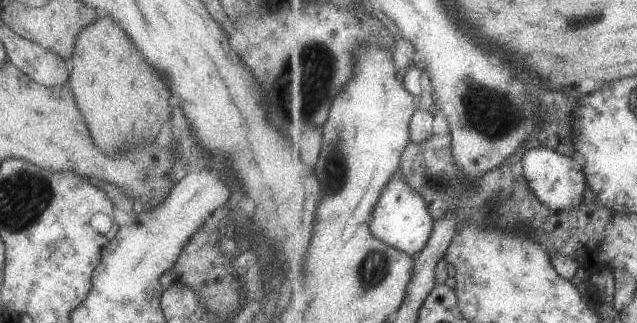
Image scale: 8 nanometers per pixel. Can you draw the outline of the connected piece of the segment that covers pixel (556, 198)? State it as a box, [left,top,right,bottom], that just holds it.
[521,146,588,211]

